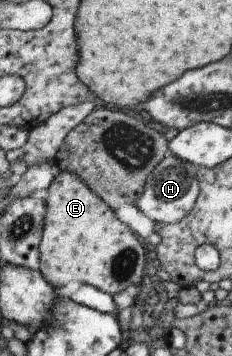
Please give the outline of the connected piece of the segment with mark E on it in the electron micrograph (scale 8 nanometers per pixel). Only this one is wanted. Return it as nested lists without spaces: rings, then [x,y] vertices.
[[[62,171],[48,190],[50,208],[41,245],[43,275],[58,289],[68,284],[92,284],[104,292],[135,292],[142,282],[146,254],[140,235],[118,219],[114,207],[94,192],[78,174]]]

